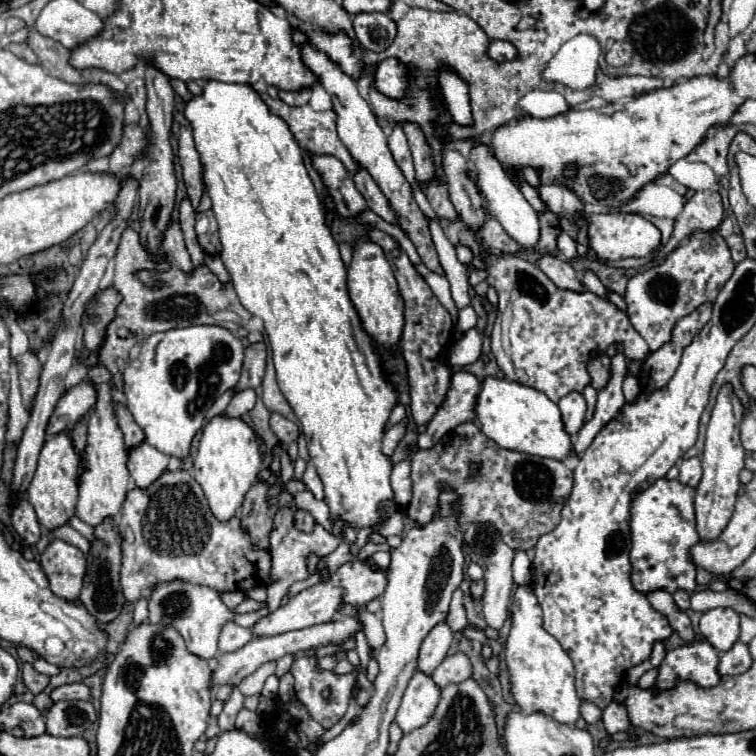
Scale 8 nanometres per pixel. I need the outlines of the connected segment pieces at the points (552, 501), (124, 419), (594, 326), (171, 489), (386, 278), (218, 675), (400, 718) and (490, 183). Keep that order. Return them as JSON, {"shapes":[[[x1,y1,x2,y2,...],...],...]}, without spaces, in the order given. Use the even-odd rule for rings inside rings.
{"shapes":[[[469,421,443,435,431,449,417,449,411,465,413,499,405,507,405,513,425,525,437,511,439,487,449,483,459,495,459,523,491,523,499,529,503,541,511,549,531,549,543,533,551,533,559,525,561,509,573,489,573,471,563,461,535,457,519,451,499,447,495,441,483,435,477,423],[475,461,481,467,477,477,471,477,469,463]],[[117,405,117,419,119,419,119,427,121,427,123,435,125,435,125,445,127,445,127,449,133,449,133,447,137,447,139,443,143,443,143,439,145,439,143,429,133,421,133,417,131,417,131,413,129,413,127,407]],[[483,251,489,265,489,277,487,283,497,289,499,293,499,311,495,319,495,327,491,333,491,349,497,359,499,369,505,373,509,381,533,387,541,393,545,393,551,401,559,401,571,391,583,391,591,377,587,373,587,363,595,359,597,355,603,355,609,345,621,345,625,351,625,357,631,361,645,361,649,355,649,345,643,341,643,337,633,329,629,323,629,317,625,311,609,303,607,299,583,291,575,293,569,289,559,289,537,265,529,263,523,257,515,255,489,255]],[[187,469,165,471,149,487,127,491,119,515,119,531,123,535,121,587,131,603,149,597,157,583,173,579,209,585,219,593,245,593,251,587,265,587,273,581,269,549,255,549,237,515,225,523,217,521,199,483]],[[357,241,355,247,353,247,353,261,347,269,347,289,349,289,349,297,363,321,363,329,381,345,395,345,401,337,401,329,403,329,403,297,399,295,399,289,397,289,397,281,393,277,393,271,391,271,391,265,387,263,385,259,385,253,383,249,373,243,373,241]],[[345,617,345,619,335,619,335,621,327,621,327,623,319,623,307,629,297,629,297,631,289,631,289,633,281,633,275,637,255,637,253,641,249,641,245,647,241,647,239,651,233,653,225,653,219,657,217,667,213,669,213,677,211,683,213,685,239,685,247,675,251,675,257,667,261,667,267,661,277,661,283,655,295,655,295,653,303,653,303,651,311,651,311,649,319,649,323,645,343,645,347,639,355,637,359,631,363,629,361,621,357,621,355,617]],[[417,671,411,677,405,689,405,695,401,699,401,707,395,717,395,721,399,723,405,735,425,725,431,719,431,713,435,711,439,703,439,695,441,695,441,689,435,685,431,675]],[[475,143,469,151,469,159,473,163,473,169,477,171,477,179,479,179,479,187,489,203,491,213,495,215,495,219,501,223,501,227,523,247,533,249,537,239,539,239,539,217,535,213,535,209,527,203,527,199,523,197,523,193,517,189,517,185,509,179,509,175,503,171,503,167,499,165,499,161,491,155,489,147,483,143]]]}

